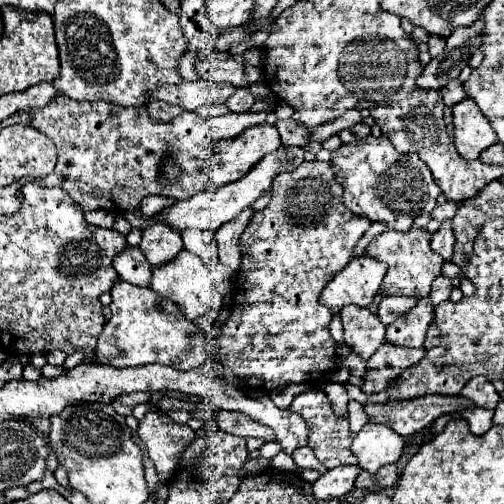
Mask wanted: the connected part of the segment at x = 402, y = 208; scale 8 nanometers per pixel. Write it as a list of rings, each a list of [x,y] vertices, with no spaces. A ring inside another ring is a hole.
[[[365,137],[365,139],[355,139],[353,143],[341,145],[337,151],[333,151],[331,165],[335,171],[335,181],[343,187],[343,205],[355,213],[363,215],[369,221],[383,221],[389,229],[395,231],[409,231],[413,225],[413,219],[421,213],[429,213],[437,205],[437,197],[441,195],[439,185],[433,181],[433,175],[429,167],[419,159],[415,151],[409,153],[399,153],[387,137]]]

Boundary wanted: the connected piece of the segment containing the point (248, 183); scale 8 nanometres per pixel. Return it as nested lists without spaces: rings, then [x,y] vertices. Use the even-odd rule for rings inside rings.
[[[279,147],[275,153],[269,153],[261,163],[257,163],[257,167],[253,167],[253,171],[249,171],[249,175],[245,175],[245,179],[223,185],[215,191],[201,191],[185,201],[177,201],[175,205],[159,211],[157,221],[163,221],[165,225],[173,227],[173,231],[179,231],[179,233],[183,233],[187,229],[217,231],[223,223],[237,217],[245,207],[255,203],[267,189],[271,189],[275,175],[285,173],[285,171],[295,171],[301,163],[303,163],[303,151],[299,147]]]

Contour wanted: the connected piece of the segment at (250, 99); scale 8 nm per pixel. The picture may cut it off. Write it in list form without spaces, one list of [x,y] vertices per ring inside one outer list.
[[[245,87],[245,89],[237,89],[231,97],[229,97],[229,101],[225,101],[225,107],[229,109],[229,111],[233,111],[233,113],[245,113],[245,111],[249,111],[251,109],[251,105],[255,103],[255,97],[253,97],[253,93]]]

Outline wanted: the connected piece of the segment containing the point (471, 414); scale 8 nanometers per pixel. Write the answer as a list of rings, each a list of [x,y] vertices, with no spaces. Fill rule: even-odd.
[[[475,407],[473,411],[461,411],[459,417],[469,421],[473,435],[483,435],[493,425],[493,411],[485,411],[485,409],[479,409],[479,407]]]

